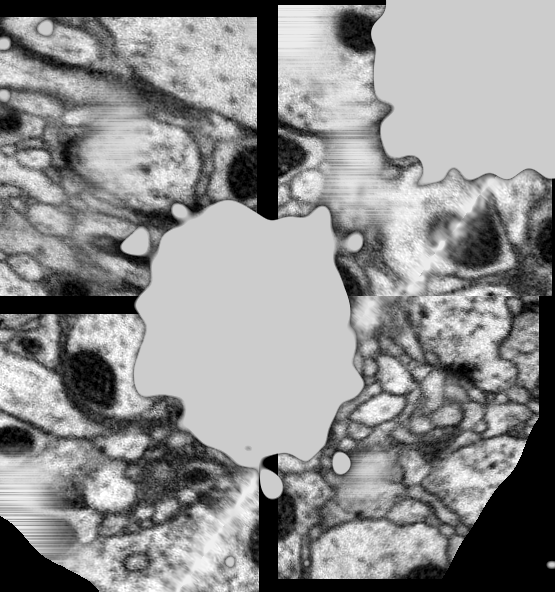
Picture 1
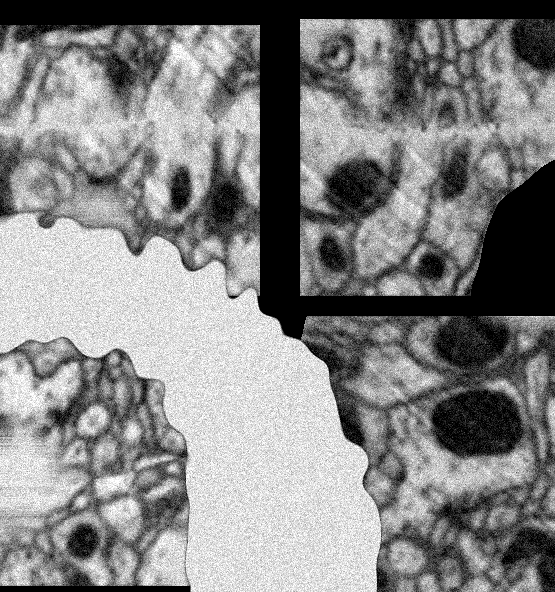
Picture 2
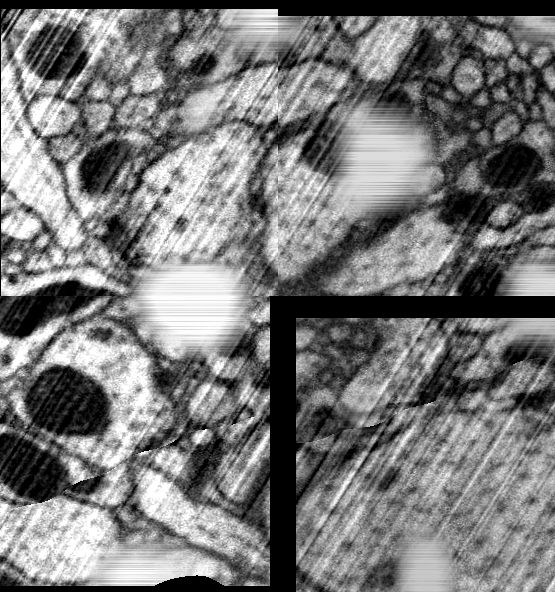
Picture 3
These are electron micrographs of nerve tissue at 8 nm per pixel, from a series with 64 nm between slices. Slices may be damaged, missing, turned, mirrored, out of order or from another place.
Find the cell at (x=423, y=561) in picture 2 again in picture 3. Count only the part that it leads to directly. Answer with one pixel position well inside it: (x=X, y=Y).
(x=208, y=402)

